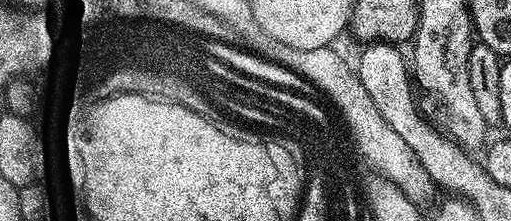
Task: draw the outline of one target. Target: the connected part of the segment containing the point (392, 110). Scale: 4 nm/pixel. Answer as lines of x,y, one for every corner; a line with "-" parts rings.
386,40
365,44
363,49
365,54
364,84
367,85
368,92
372,93
374,105
378,107
382,117
390,123
390,127
394,127
394,131
398,131
398,135
402,135
402,139
406,139
406,143
410,143
410,151
414,151
414,155
418,157
427,171
431,172
437,180
440,178
466,189
469,193
467,196
477,203
488,193
488,187
494,184
494,179
490,179
483,164
476,162
475,165
465,154
467,153
465,150
444,136
422,116
422,109
418,104
417,94
414,92
414,77
410,72
410,65
405,54
403,57
399,53
401,50

